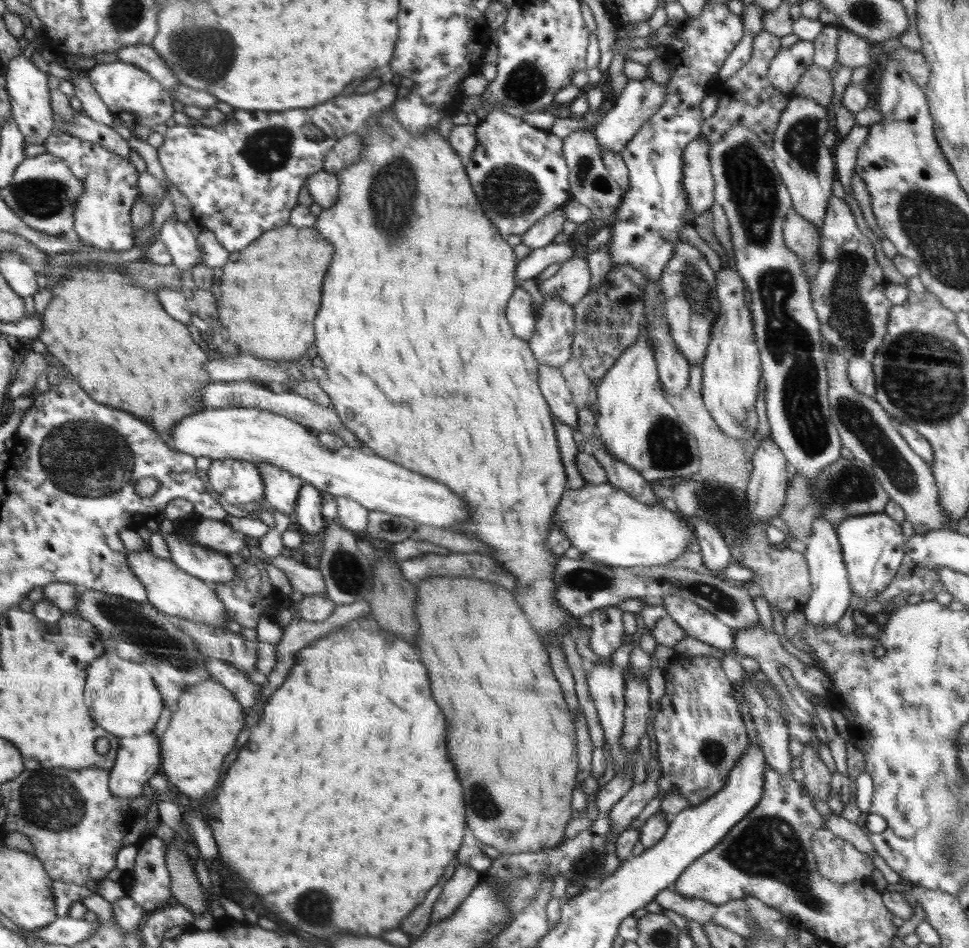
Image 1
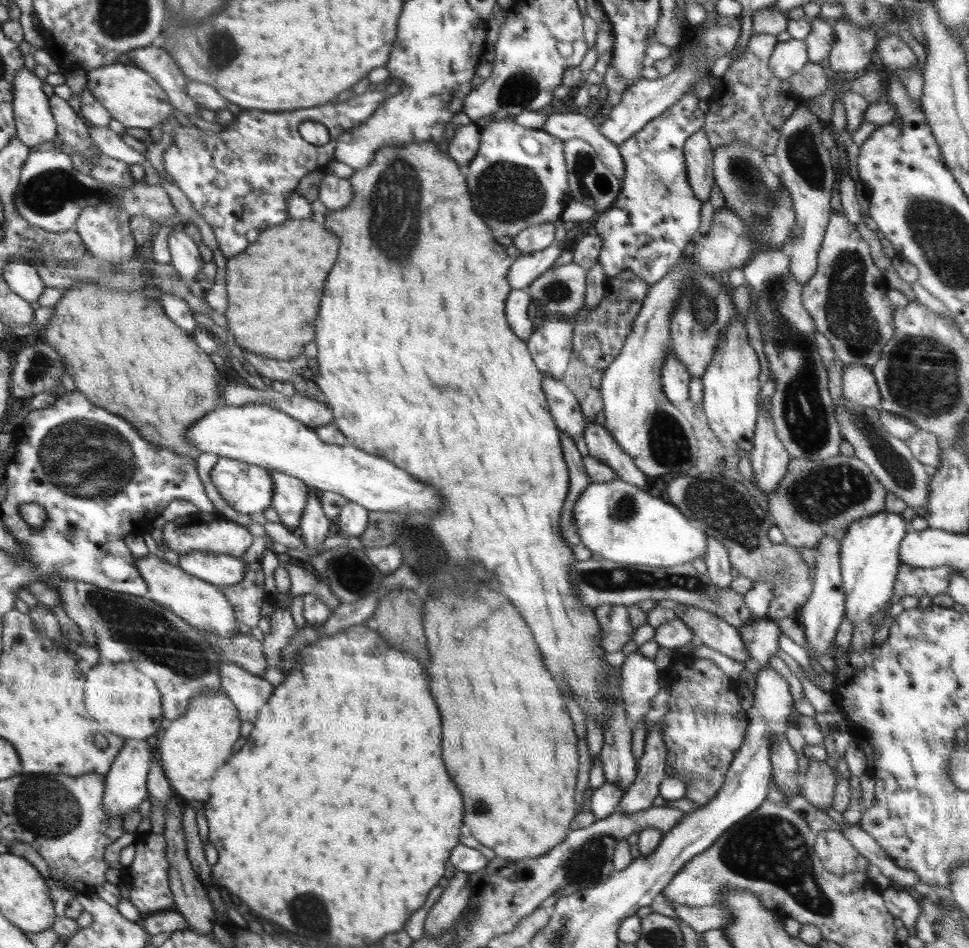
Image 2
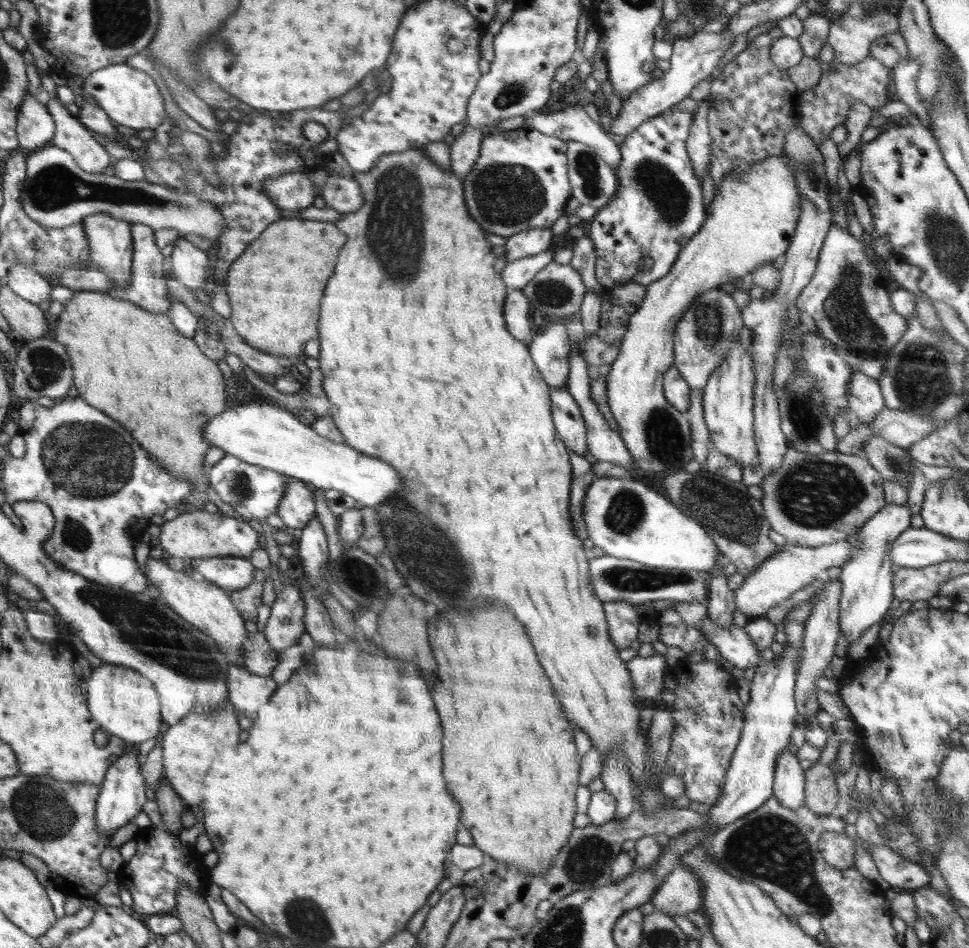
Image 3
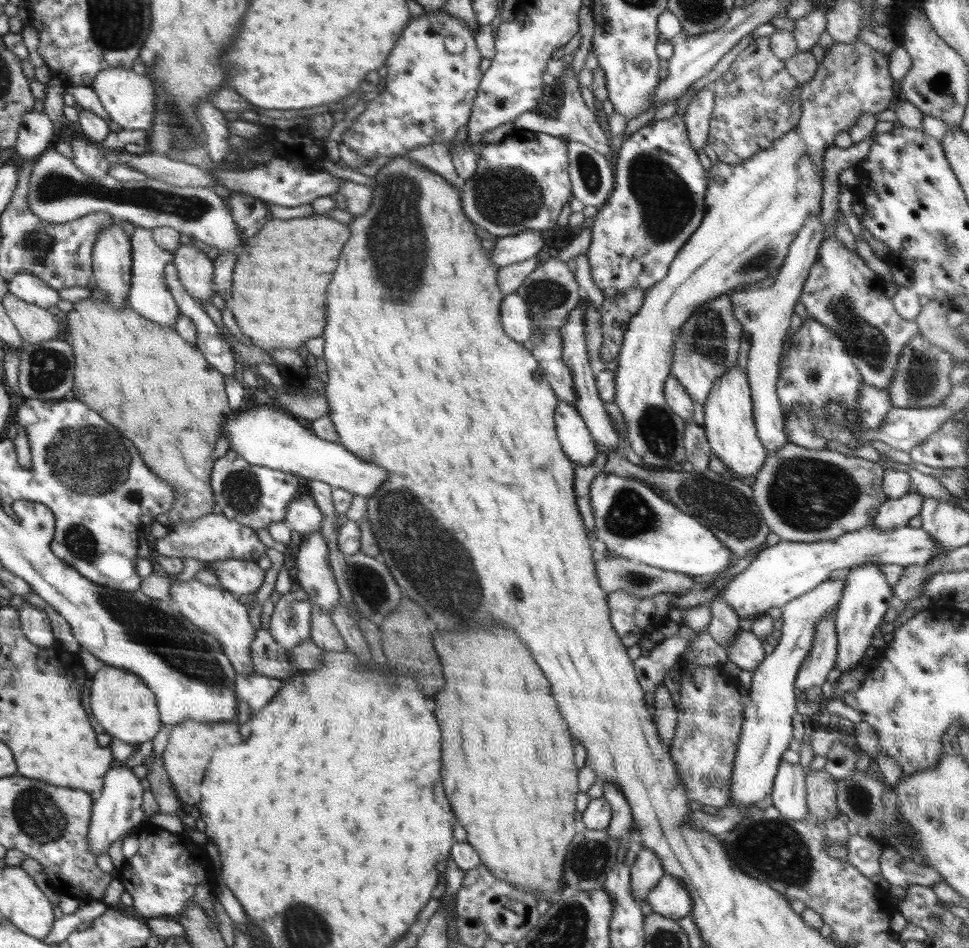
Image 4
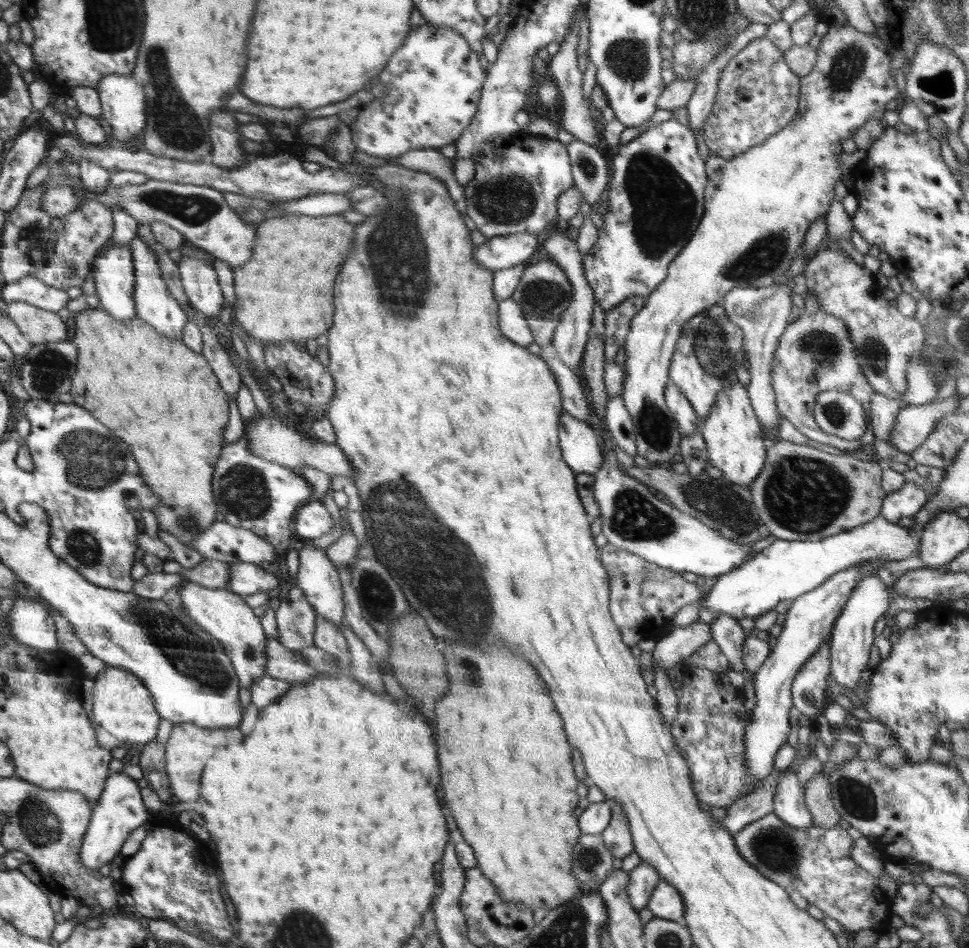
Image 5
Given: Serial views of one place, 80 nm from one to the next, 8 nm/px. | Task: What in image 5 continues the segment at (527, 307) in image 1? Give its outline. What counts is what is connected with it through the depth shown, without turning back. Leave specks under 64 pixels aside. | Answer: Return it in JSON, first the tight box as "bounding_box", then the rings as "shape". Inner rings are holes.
{"bounding_box":[497,297,533,347],"shape":[[[512,297],[499,301],[497,315],[500,332],[504,333],[508,340],[524,347],[533,343],[532,331],[524,319],[522,309]]]}

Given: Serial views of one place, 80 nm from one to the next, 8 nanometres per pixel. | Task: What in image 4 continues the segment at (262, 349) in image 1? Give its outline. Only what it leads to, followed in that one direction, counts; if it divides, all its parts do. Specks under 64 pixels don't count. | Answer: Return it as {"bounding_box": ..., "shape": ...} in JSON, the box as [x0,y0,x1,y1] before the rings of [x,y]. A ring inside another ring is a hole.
{"bounding_box":[233,215,352,352],"shape":[[[314,215],[290,220],[270,220],[258,234],[248,239],[233,268],[233,315],[240,330],[252,339],[256,347],[268,352],[277,348],[291,348],[296,351],[310,338],[323,336],[327,323],[328,282],[332,282],[338,270],[340,252],[351,235],[352,232],[346,224],[341,224],[326,215]]]}

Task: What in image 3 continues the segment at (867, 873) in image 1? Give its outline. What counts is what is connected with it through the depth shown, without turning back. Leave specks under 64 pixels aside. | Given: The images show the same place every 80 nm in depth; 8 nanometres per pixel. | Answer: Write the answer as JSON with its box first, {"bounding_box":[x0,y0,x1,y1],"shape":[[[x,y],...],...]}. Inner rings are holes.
{"bounding_box":[818,832,856,869],"shape":[[[823,832],[819,836],[818,850],[831,867],[837,869],[853,867],[856,846],[846,834]]]}

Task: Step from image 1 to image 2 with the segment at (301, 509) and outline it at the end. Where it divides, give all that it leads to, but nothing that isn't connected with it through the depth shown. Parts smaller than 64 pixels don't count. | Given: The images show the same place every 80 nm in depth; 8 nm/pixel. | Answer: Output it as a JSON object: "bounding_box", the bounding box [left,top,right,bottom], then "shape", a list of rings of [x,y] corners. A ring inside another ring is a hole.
{"bounding_box":[299,488,331,555],"shape":[[[310,488],[309,500],[307,500],[307,506],[299,526],[303,544],[308,550],[311,550],[310,554],[313,555],[319,554],[318,550],[321,548],[322,542],[326,540],[326,534],[331,525],[322,510],[320,497],[318,490]]]}

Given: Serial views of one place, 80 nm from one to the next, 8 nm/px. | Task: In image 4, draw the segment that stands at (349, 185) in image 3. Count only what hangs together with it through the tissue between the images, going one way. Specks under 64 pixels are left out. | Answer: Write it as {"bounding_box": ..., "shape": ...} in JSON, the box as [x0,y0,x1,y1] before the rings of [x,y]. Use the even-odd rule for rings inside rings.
{"bounding_box":[331,179,373,216],"shape":[[[341,179],[339,191],[331,194],[331,197],[335,200],[338,209],[358,216],[366,213],[370,208],[373,188]]]}

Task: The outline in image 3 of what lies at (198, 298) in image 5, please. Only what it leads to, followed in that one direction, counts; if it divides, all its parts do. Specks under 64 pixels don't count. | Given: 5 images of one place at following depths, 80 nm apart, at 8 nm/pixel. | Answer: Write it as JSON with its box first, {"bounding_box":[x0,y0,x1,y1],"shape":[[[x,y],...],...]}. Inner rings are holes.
{"bounding_box":[169,236,212,293],"shape":[[[180,236],[169,257],[173,277],[178,282],[184,283],[193,293],[203,288],[206,284],[208,270],[212,267],[206,251]]]}

